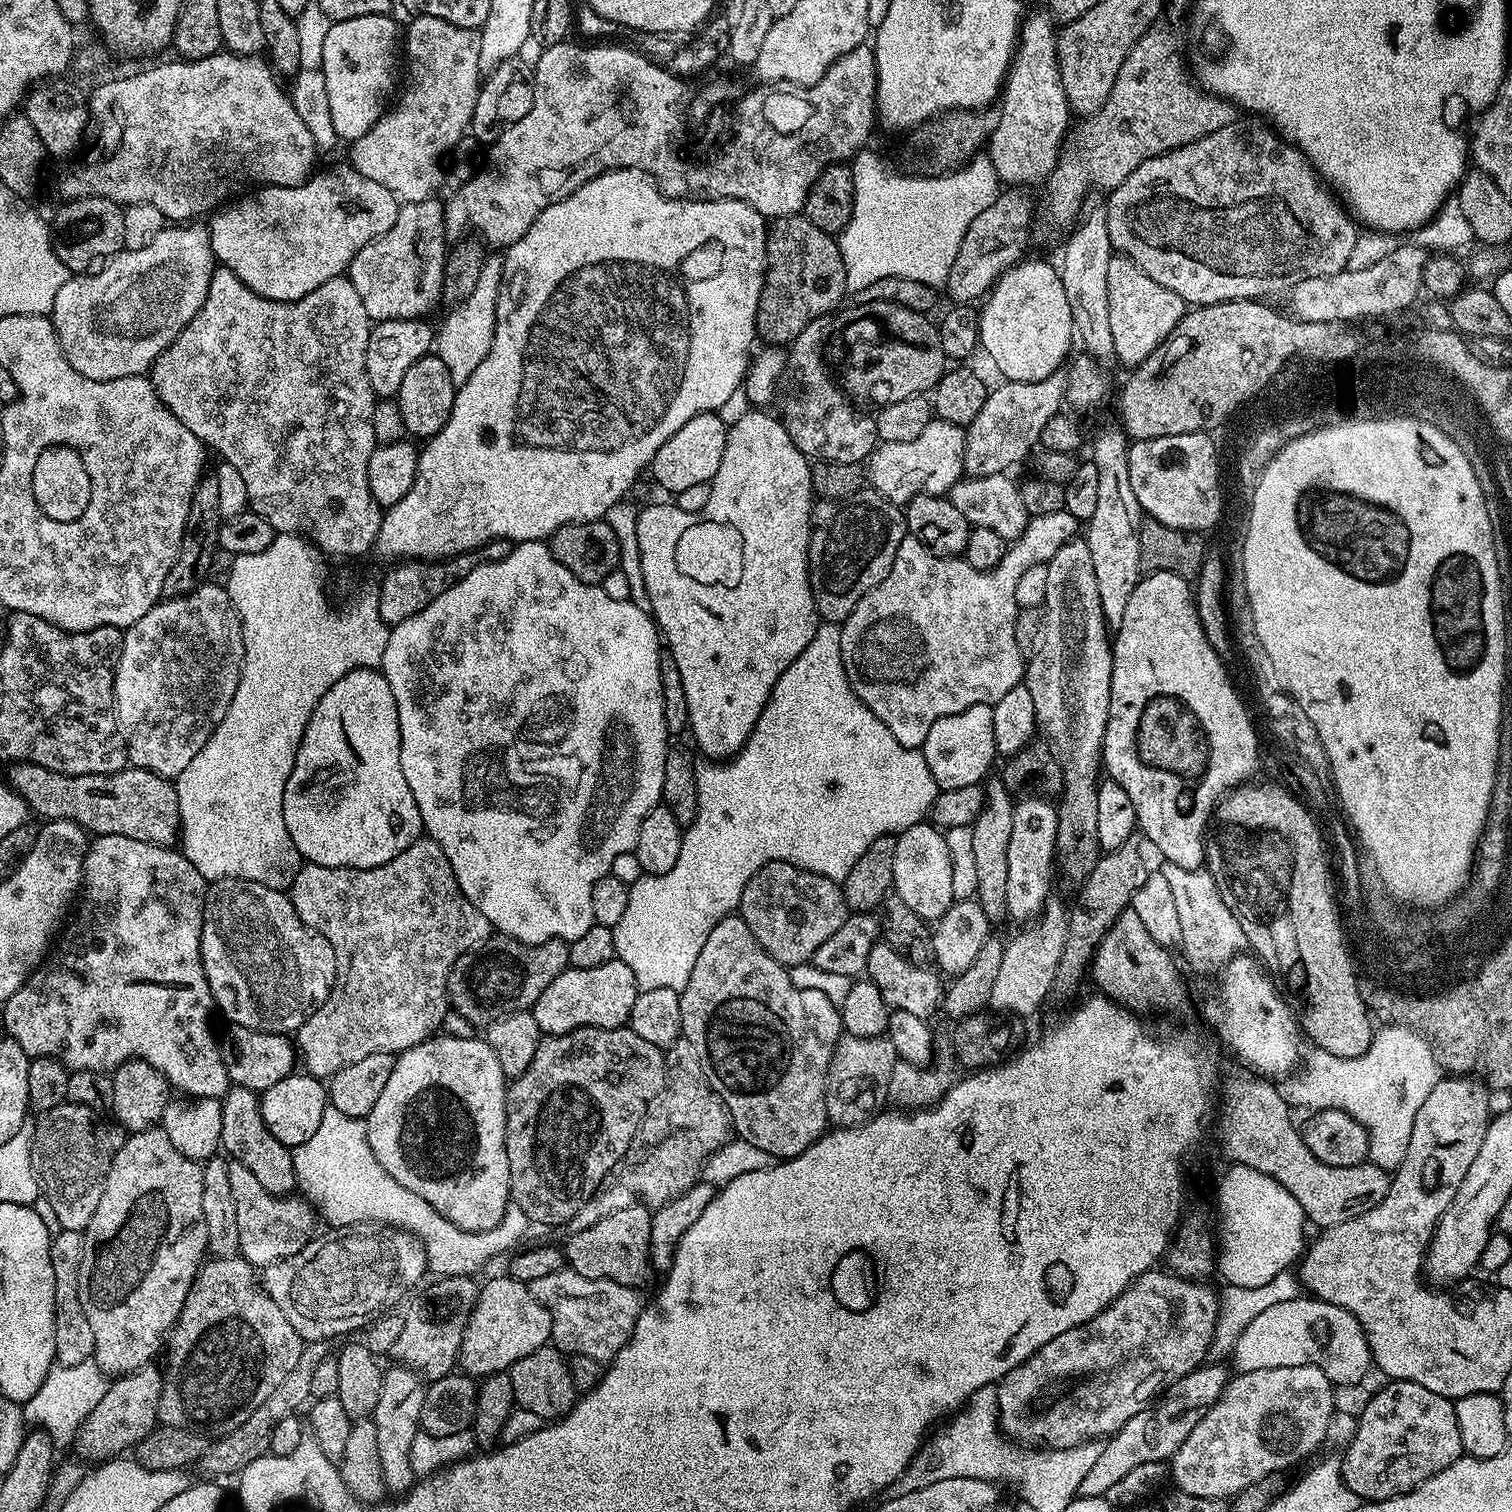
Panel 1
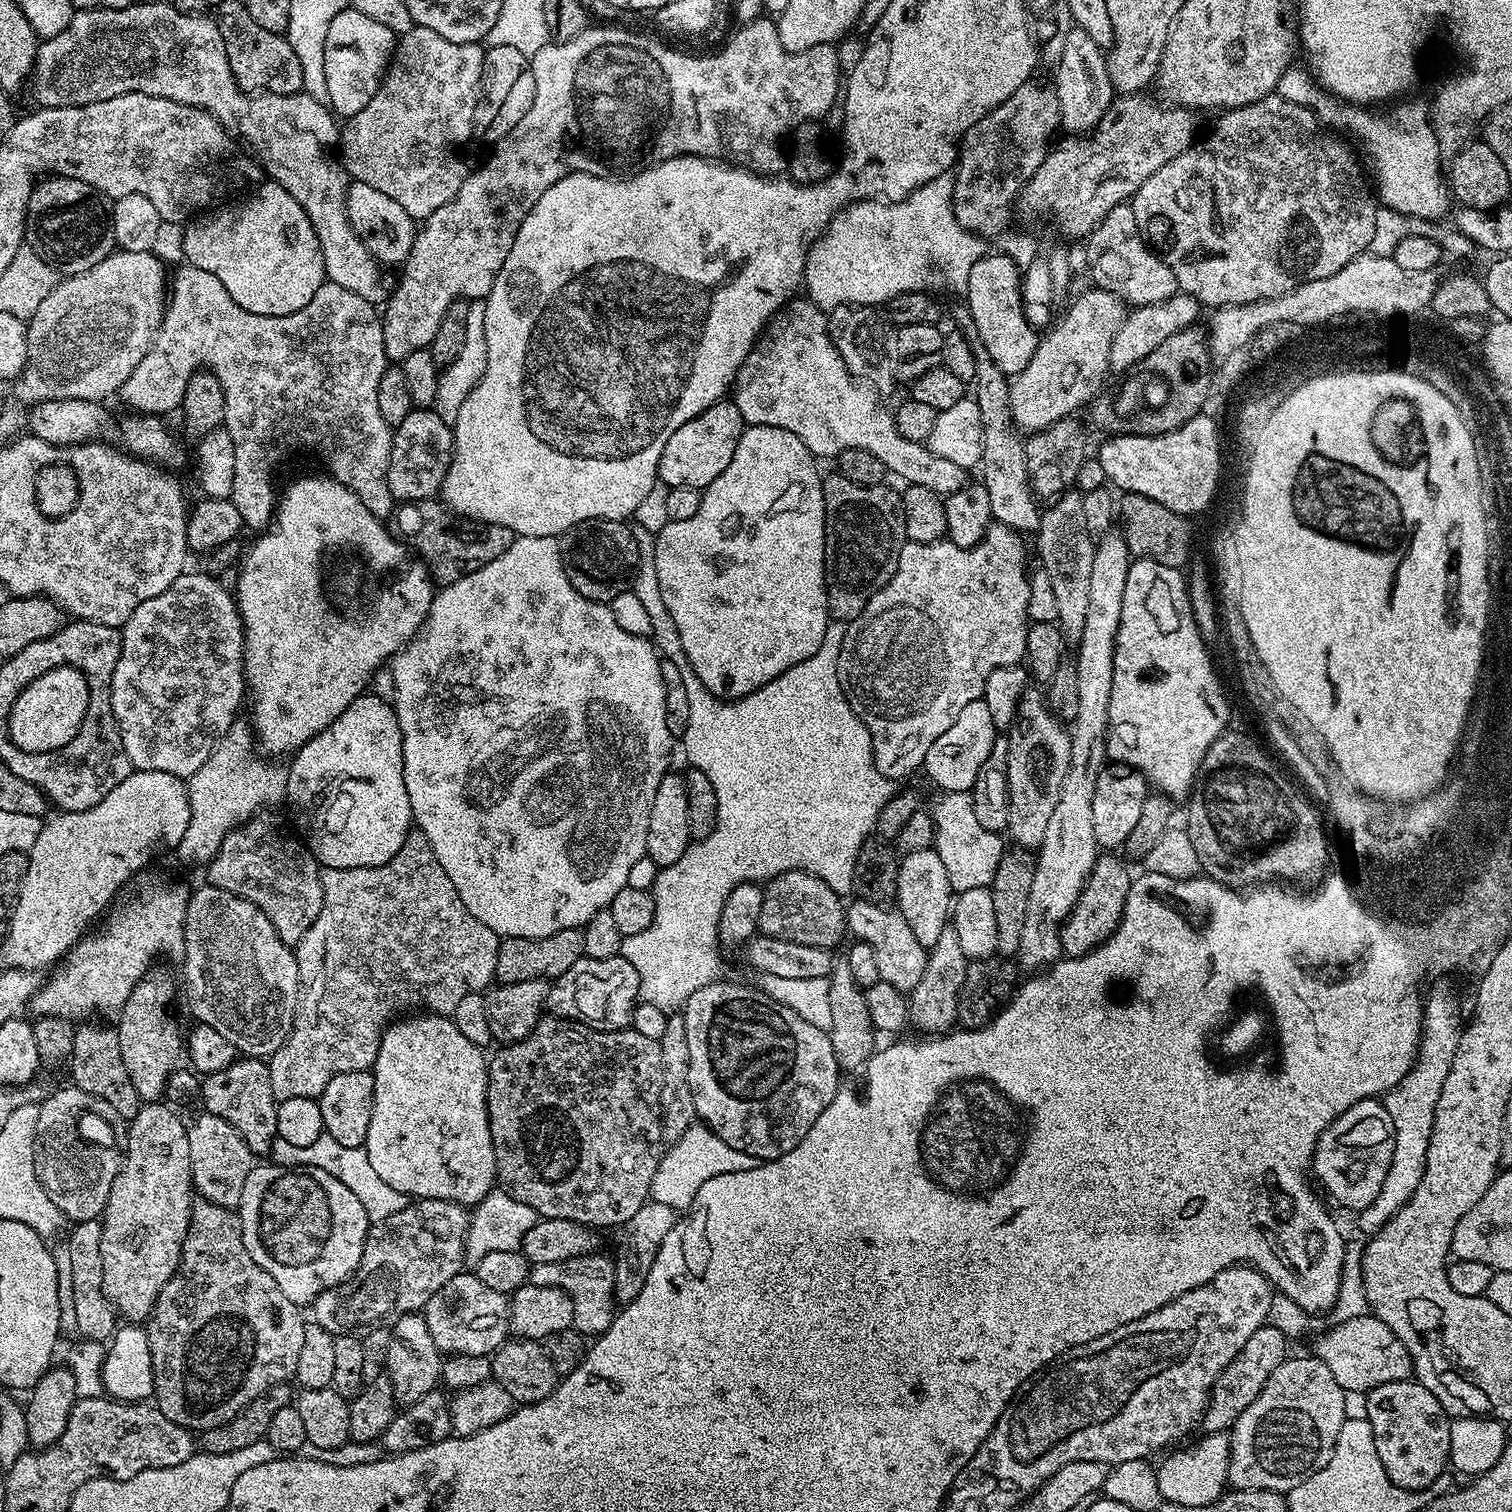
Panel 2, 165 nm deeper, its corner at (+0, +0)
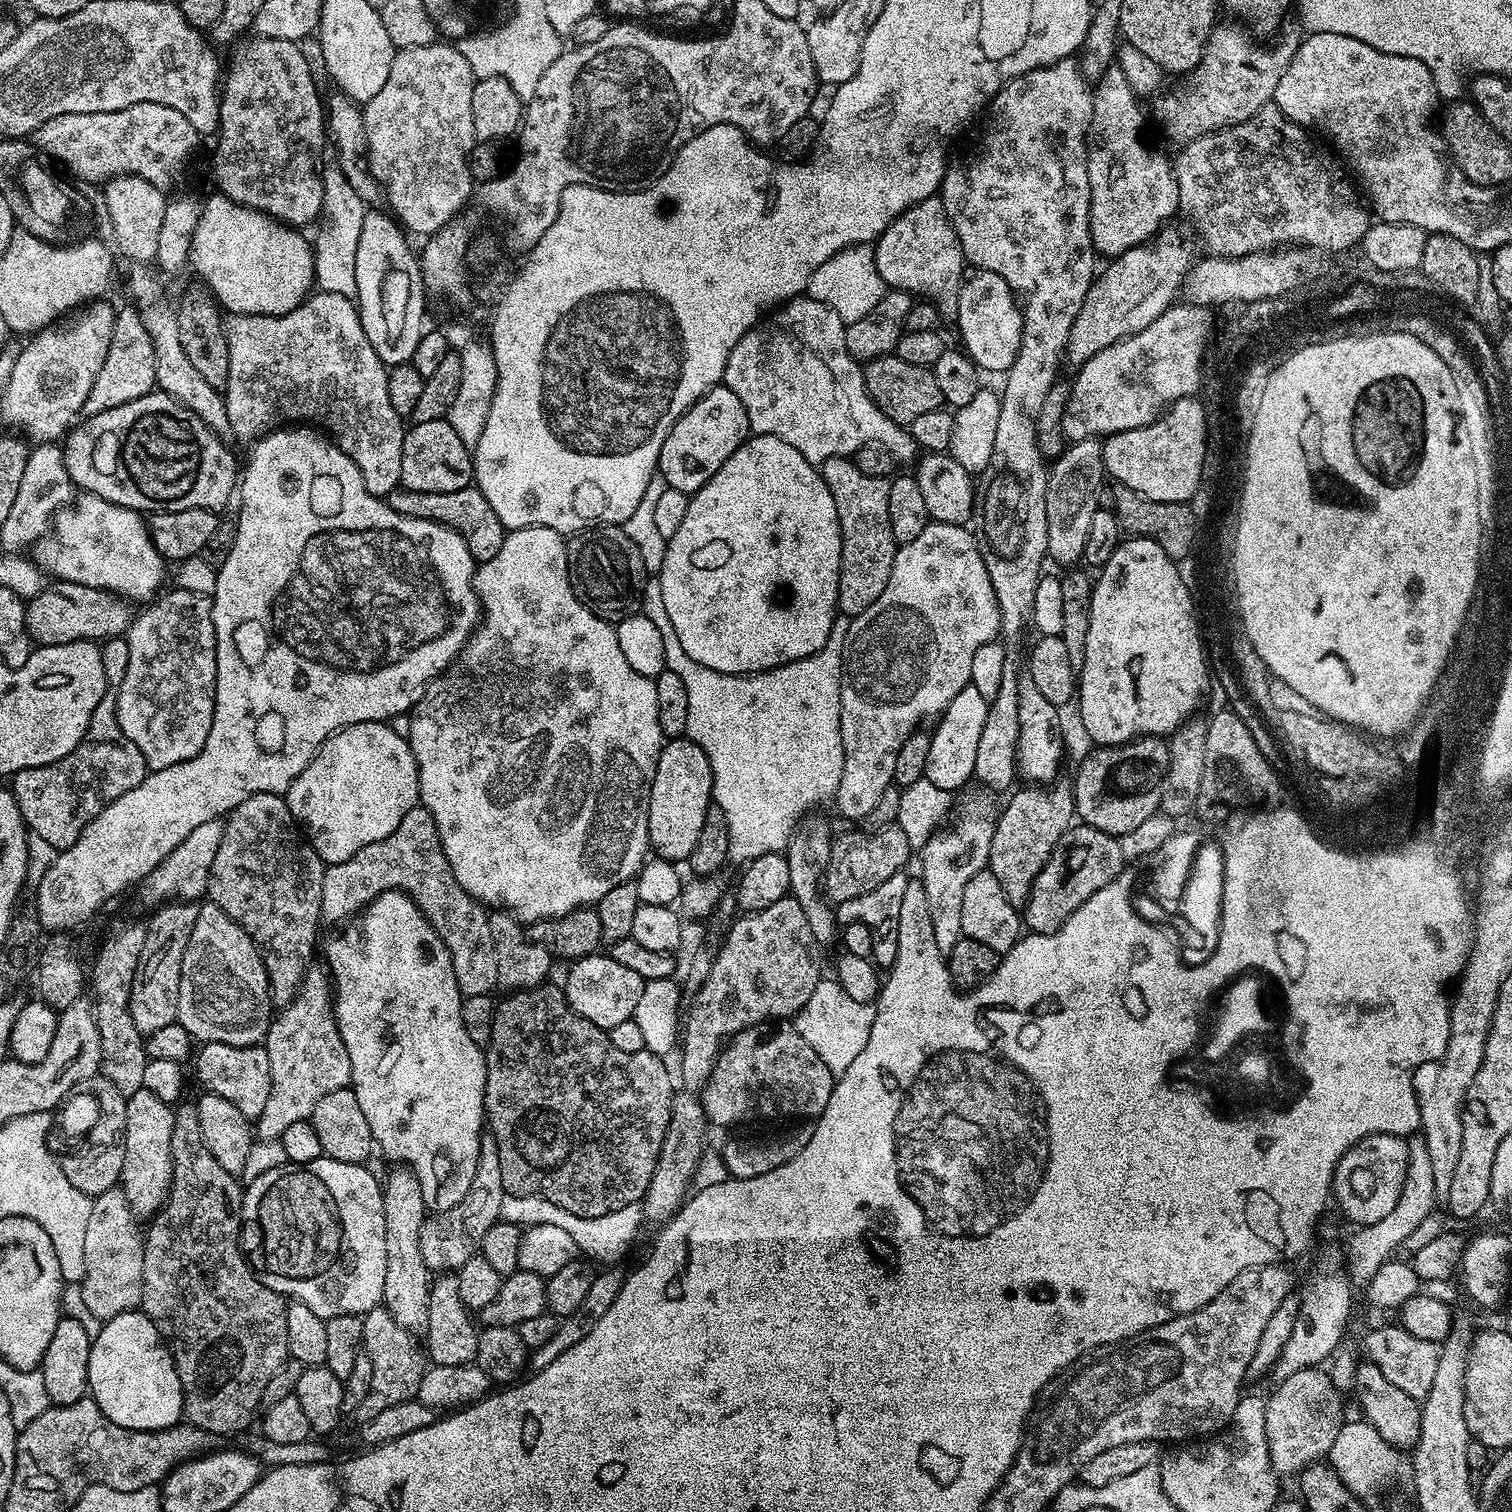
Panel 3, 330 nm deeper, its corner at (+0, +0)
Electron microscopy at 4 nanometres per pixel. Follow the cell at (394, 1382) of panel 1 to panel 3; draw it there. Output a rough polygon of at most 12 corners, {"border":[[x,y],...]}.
{"border":[[411,1168],[383,1177],[383,1307],[413,1334],[430,1318],[422,1186]]}

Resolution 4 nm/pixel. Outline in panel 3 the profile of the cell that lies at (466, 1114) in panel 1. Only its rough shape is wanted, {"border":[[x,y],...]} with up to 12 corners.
{"border":[[405,892],[324,948],[351,1089],[425,1209],[476,1180],[484,1052]]}

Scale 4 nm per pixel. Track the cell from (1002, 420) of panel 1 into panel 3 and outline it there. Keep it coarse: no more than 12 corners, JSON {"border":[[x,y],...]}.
{"border":[[1165,227],[1093,279],[1066,360],[1146,330],[1194,255]]}

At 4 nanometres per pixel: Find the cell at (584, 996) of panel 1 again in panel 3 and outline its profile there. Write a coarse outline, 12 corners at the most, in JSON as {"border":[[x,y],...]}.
{"border":[[610,954],[575,961],[568,1007],[605,1030],[632,1019],[645,980]]}

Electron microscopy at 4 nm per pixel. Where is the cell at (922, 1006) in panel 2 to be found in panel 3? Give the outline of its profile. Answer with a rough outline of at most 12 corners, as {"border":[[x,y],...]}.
{"border":[[997,793],[955,801],[918,852],[934,942],[964,935],[962,897],[987,869]]}

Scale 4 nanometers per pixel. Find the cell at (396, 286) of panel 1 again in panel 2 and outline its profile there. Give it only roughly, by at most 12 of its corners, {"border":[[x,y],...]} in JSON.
{"border":[[73,11],[41,108],[137,92],[206,109],[309,216],[327,283],[387,301],[348,221],[341,125],[240,88],[211,15]]}

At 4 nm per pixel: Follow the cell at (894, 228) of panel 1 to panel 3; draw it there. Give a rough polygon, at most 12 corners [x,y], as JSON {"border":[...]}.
{"border":[[867,243],[822,262],[806,296],[847,325],[882,302],[886,286]]}

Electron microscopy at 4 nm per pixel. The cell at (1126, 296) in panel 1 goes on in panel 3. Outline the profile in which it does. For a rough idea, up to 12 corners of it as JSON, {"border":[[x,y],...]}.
{"border":[[1109,67],[1088,133],[1101,257],[1180,212],[1173,161],[1144,141],[1141,97]]}

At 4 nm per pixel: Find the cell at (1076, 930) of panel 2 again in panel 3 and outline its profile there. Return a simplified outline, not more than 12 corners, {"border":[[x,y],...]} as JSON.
{"border":[[1062,834],[1022,909],[1032,934],[1058,931],[1125,866],[1117,837]]}

